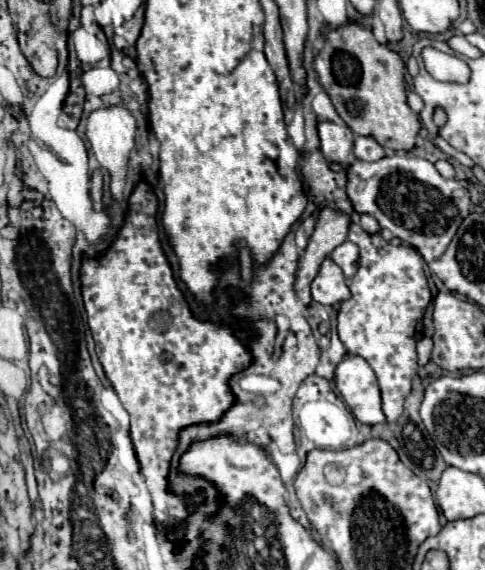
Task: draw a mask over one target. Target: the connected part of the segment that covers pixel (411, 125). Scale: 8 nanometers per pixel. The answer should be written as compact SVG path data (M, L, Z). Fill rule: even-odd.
M348 22L338 28L328 28L324 34L324 46L316 52L314 60L332 60L334 52L348 52L358 60L360 80L356 84L340 84L334 70L330 74L320 72L320 84L328 92L338 116L352 128L354 134L372 136L378 144L390 150L410 150L420 130L418 116L406 104L404 88L404 60L398 52L386 44L378 44L370 28L362 28L356 22Z

